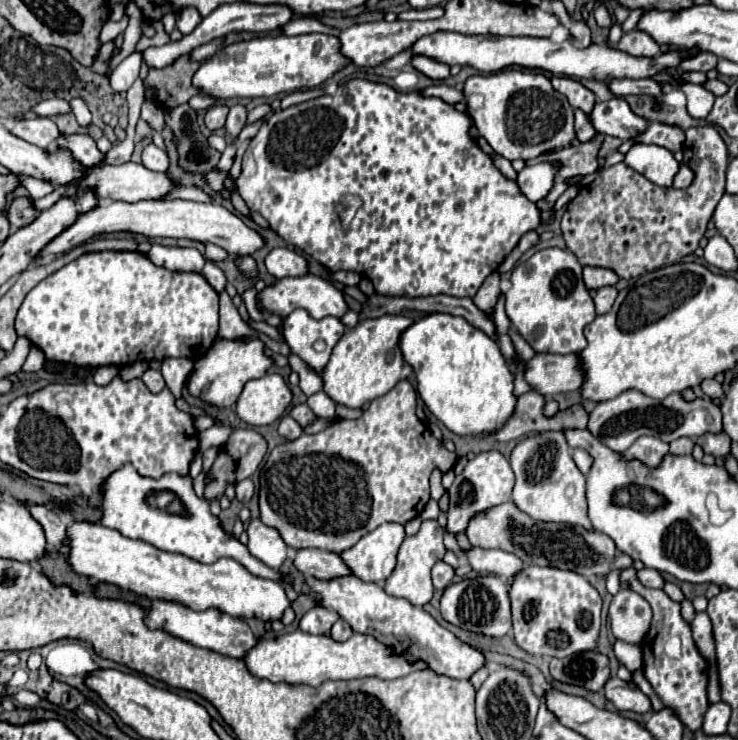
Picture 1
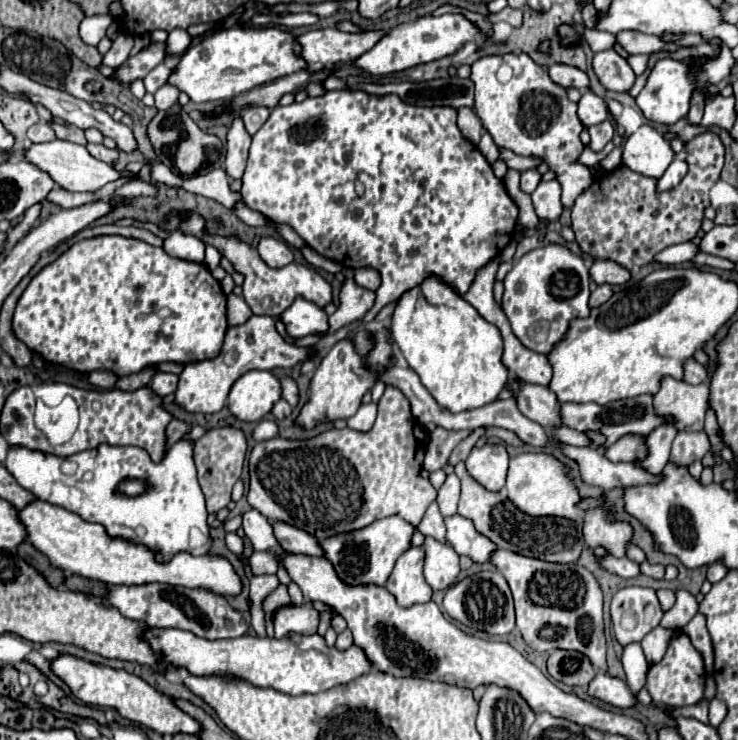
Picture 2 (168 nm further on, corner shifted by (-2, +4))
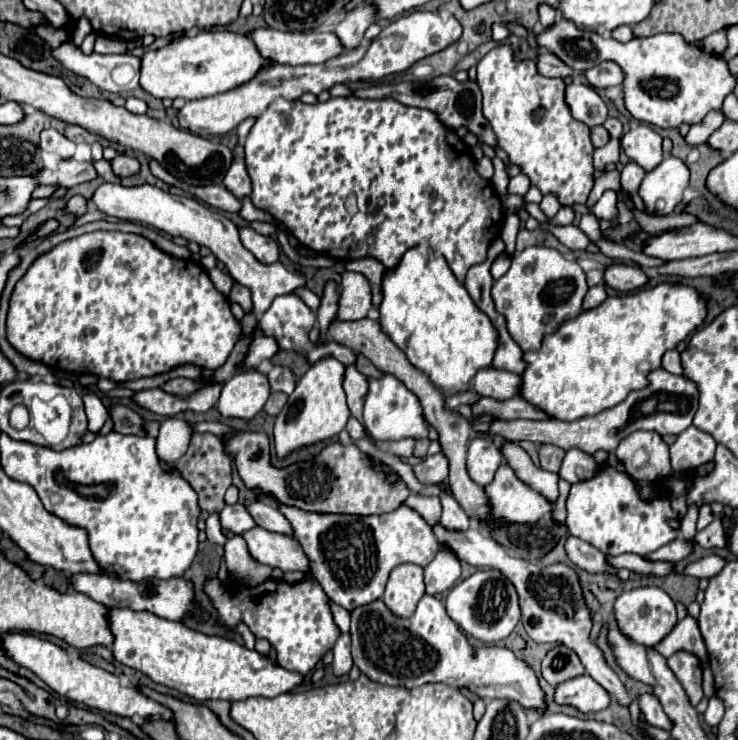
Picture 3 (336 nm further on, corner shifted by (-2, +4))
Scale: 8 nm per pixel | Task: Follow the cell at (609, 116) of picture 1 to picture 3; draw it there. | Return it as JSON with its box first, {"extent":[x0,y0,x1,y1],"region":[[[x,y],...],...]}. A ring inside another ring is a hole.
{"extent":[564,83,608,127],"region":[[[570,83],[564,87],[564,101],[572,111],[572,117],[588,127],[602,125],[608,119],[608,109],[602,97],[590,85]]]}

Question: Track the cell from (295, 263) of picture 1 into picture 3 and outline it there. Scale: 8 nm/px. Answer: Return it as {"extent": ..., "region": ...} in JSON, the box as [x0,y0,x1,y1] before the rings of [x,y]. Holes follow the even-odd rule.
{"extent":[238,227,280,263],"region":[[[238,227],[242,245],[260,261],[260,263],[276,263],[280,255],[280,247],[272,237],[264,237],[256,233],[252,227]]]}

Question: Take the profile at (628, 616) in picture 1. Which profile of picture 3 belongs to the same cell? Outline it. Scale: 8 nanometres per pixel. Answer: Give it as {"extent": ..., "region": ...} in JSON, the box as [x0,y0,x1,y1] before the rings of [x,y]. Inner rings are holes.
{"extent":[614,587,678,647],"region":[[[640,587],[640,589],[622,593],[614,605],[614,617],[626,637],[630,637],[636,643],[650,645],[650,647],[658,645],[678,623],[676,605],[668,597],[668,593],[664,593],[660,587]]]}

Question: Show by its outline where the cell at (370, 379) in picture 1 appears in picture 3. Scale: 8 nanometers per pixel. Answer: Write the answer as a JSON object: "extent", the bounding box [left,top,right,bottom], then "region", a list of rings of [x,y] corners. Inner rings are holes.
{"extent":[274,357,350,459],"region":[[[326,357],[314,363],[300,377],[294,393],[288,397],[286,407],[276,415],[274,421],[274,449],[278,459],[288,457],[290,453],[302,447],[326,441],[338,435],[346,427],[346,421],[350,419],[350,411],[342,389],[342,377],[344,377],[344,365],[334,357]]]}

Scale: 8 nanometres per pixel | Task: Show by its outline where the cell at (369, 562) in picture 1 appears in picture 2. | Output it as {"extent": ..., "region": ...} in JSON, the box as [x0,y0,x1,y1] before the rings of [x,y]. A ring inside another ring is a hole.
{"extent":[320,515,414,585],"region":[[[392,515],[392,517],[374,521],[372,525],[364,527],[364,529],[334,535],[326,541],[320,541],[320,545],[326,553],[326,557],[332,561],[332,565],[342,581],[346,581],[350,585],[360,585],[360,583],[384,585],[388,575],[392,573],[396,559],[410,547],[412,533],[414,533],[414,527],[408,521],[404,521],[398,515]]]}

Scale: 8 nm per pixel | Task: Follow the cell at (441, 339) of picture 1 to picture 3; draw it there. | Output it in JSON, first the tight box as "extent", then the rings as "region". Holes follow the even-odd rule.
{"extent":[378,245,498,391],"region":[[[430,245],[410,247],[398,261],[398,267],[384,271],[382,303],[378,311],[382,331],[386,331],[386,335],[406,353],[408,361],[414,367],[424,371],[430,381],[444,391],[468,391],[476,371],[492,365],[492,357],[498,343],[496,329],[492,327],[490,319],[474,305],[464,285],[450,271],[446,259],[442,259],[442,255],[436,255]]]}

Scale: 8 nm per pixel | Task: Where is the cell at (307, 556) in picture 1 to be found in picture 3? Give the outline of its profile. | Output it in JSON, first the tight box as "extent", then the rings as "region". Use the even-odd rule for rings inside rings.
{"extent":[244,497,292,535],"region":[[[248,497],[244,507],[250,511],[250,515],[256,521],[256,525],[260,525],[260,527],[264,527],[268,531],[292,535],[292,527],[288,523],[288,519],[272,503],[256,499],[256,497]]]}

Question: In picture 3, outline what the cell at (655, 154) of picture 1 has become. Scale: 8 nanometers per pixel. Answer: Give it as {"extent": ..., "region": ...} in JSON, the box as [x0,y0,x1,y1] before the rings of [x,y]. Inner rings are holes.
{"extent":[620,125,664,171],"region":[[[638,125],[622,135],[620,139],[622,151],[636,161],[644,171],[654,169],[664,157],[662,157],[662,137],[648,125]]]}

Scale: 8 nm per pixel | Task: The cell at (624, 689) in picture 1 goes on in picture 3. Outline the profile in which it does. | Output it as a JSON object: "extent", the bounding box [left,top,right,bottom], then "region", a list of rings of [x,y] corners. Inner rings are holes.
{"extent":[554,673,610,713],"region":[[[588,673],[558,683],[554,691],[554,701],[558,705],[570,705],[582,713],[594,713],[610,705],[610,695],[600,687]]]}

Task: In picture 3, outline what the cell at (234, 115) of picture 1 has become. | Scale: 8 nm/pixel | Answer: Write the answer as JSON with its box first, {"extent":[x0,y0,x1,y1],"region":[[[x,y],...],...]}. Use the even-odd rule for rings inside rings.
{"extent":[224,145,252,199],"region":[[[242,145],[236,147],[234,151],[234,163],[232,167],[228,169],[226,177],[224,177],[224,187],[236,197],[236,199],[244,199],[250,195],[252,191],[252,185],[250,185],[250,177],[246,173],[246,167],[244,167],[244,155],[242,155]]]}

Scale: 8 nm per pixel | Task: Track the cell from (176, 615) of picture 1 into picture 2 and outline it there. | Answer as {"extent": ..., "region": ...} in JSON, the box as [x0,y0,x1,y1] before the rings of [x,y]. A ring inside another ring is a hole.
{"extent":[108,583,250,639],"region":[[[162,583],[130,585],[130,587],[126,587],[126,585],[112,587],[110,585],[108,599],[128,619],[146,621],[150,627],[156,627],[156,629],[190,631],[204,639],[242,637],[250,627],[244,613],[232,609],[224,597],[218,597],[204,589],[186,589],[186,587],[174,587],[174,585],[162,585]]]}

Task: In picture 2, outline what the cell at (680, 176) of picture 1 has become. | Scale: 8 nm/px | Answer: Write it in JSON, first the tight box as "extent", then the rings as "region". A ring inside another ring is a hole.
{"extent":[658,159,688,191],"region":[[[674,159],[674,161],[670,163],[670,167],[666,169],[666,173],[658,179],[658,191],[668,191],[668,189],[676,187],[676,185],[684,179],[686,173],[688,173],[688,165],[686,165],[686,161]]]}

